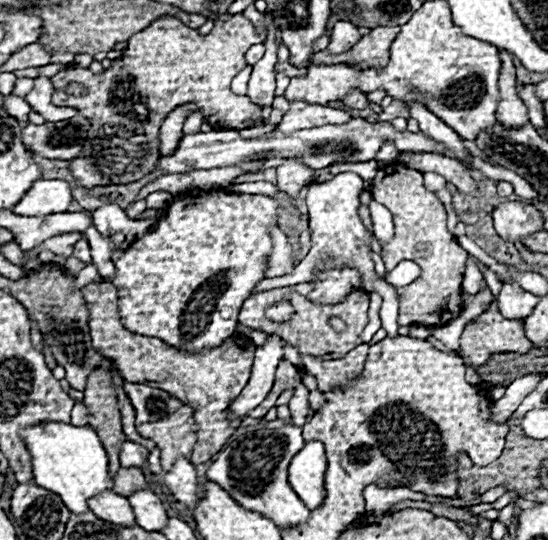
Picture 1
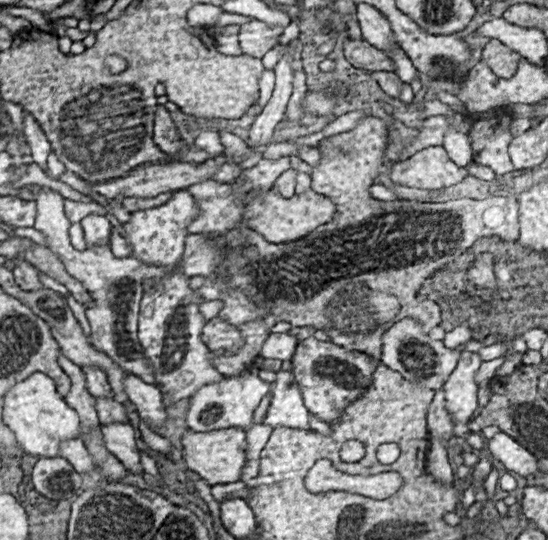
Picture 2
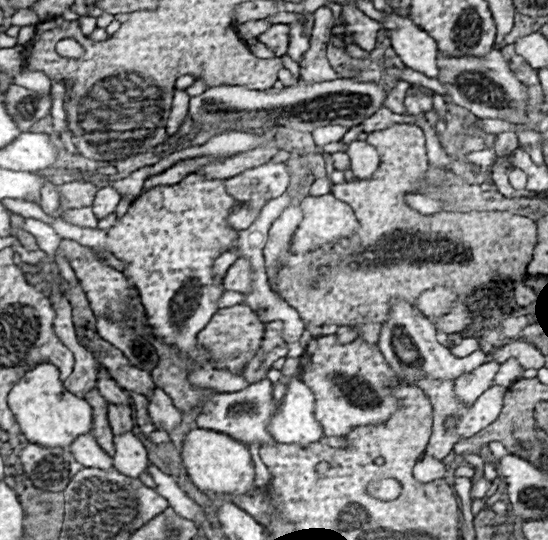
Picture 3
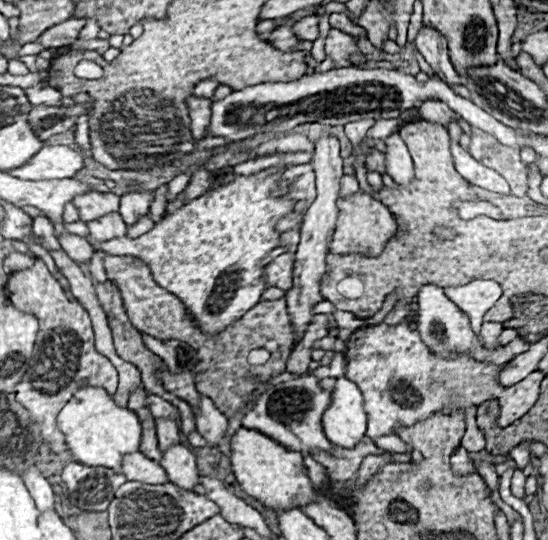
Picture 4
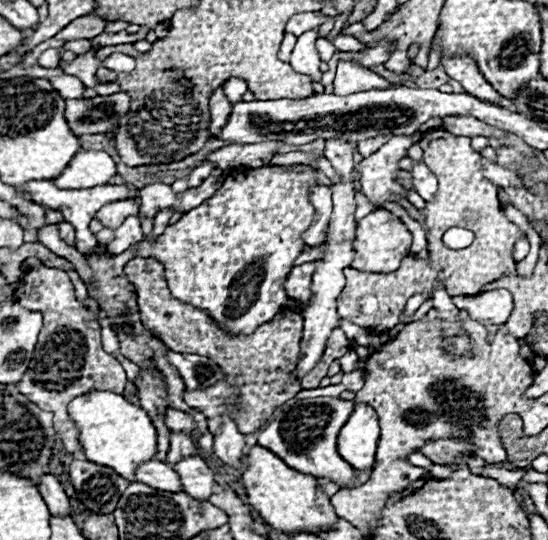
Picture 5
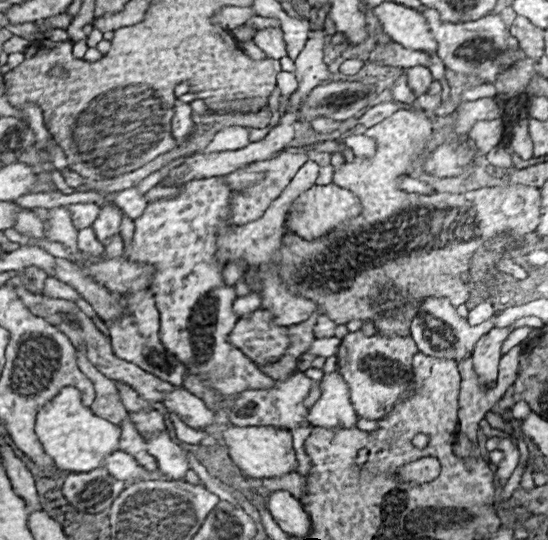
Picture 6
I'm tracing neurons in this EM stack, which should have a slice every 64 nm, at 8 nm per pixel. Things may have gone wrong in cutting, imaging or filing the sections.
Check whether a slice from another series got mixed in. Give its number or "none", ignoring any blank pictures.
none

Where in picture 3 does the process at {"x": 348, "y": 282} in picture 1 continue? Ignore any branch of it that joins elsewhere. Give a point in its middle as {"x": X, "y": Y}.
{"x": 324, "y": 220}

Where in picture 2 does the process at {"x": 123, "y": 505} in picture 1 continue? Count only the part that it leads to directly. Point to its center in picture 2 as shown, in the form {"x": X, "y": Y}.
{"x": 75, "y": 451}

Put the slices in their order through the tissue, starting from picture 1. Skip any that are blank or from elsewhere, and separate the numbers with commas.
1, 5, 4, 3, 6, 2

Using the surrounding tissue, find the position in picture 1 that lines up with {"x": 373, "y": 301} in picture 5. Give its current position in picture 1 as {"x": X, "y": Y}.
{"x": 321, "y": 335}

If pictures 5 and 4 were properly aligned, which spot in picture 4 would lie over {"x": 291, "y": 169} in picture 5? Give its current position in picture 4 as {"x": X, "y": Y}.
{"x": 278, "y": 158}

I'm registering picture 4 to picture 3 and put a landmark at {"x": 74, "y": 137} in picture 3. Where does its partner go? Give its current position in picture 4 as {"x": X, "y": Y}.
{"x": 92, "y": 151}

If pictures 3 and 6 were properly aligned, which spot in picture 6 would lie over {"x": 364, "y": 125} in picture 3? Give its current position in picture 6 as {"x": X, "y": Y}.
{"x": 367, "y": 115}

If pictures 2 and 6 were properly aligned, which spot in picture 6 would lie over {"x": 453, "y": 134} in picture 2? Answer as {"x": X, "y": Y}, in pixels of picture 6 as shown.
{"x": 476, "y": 121}

